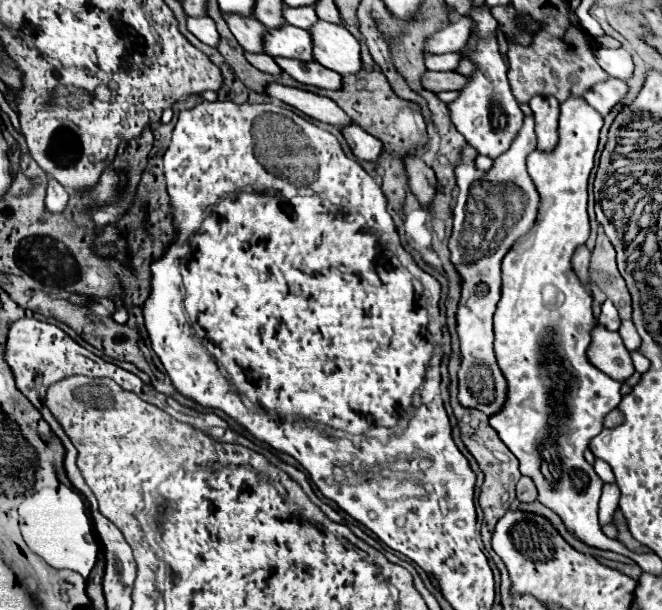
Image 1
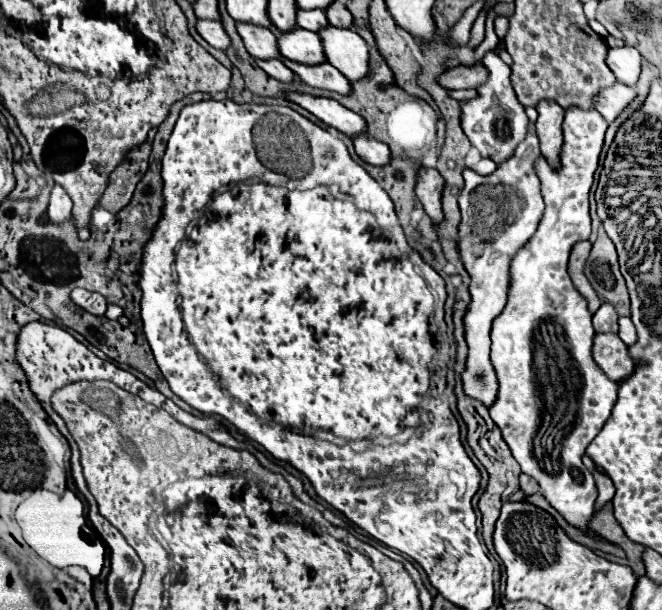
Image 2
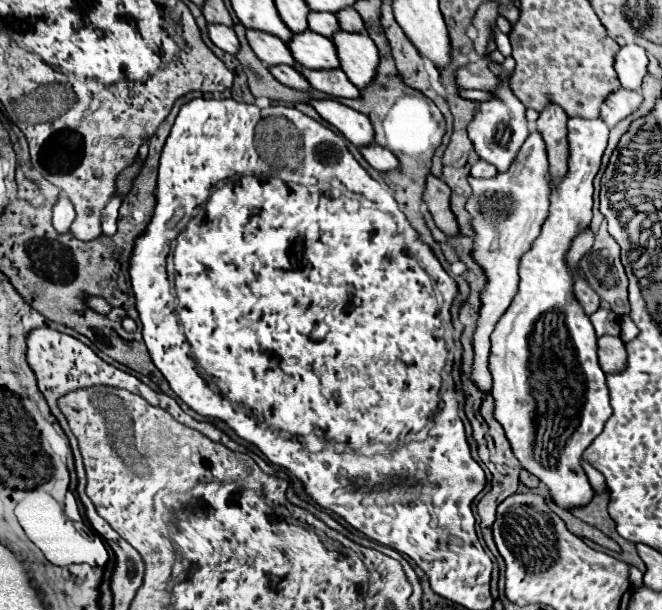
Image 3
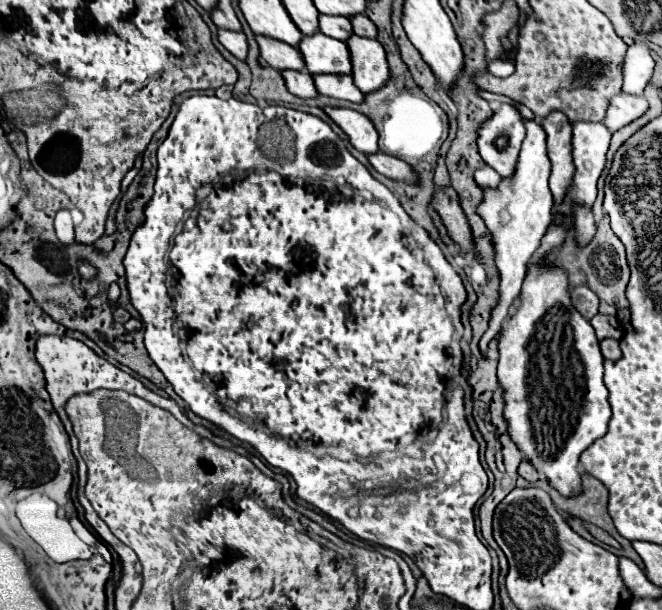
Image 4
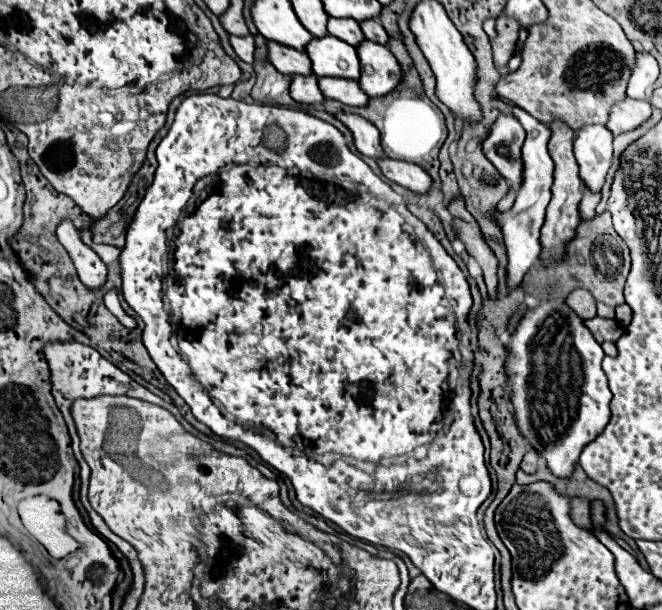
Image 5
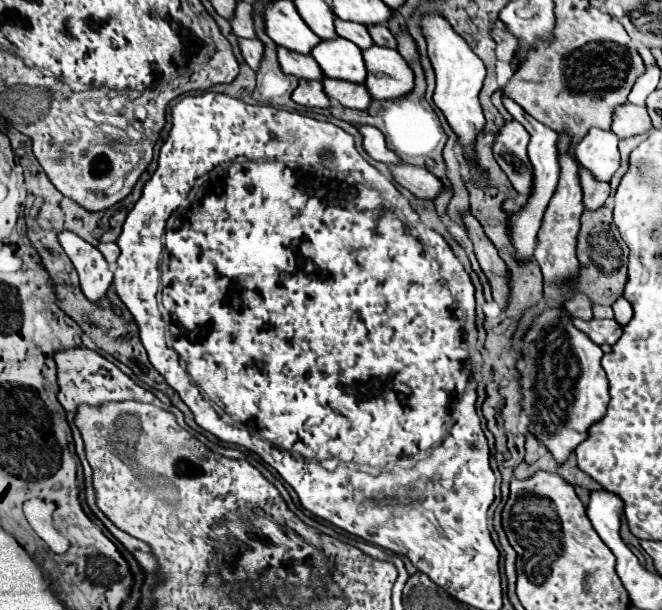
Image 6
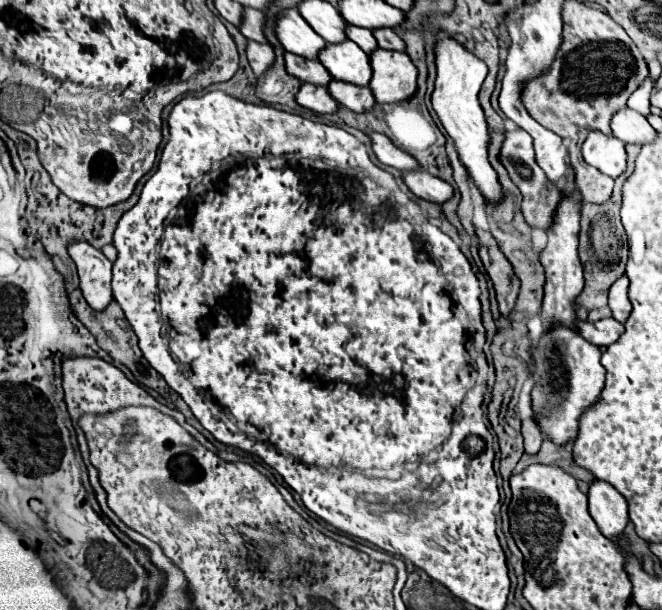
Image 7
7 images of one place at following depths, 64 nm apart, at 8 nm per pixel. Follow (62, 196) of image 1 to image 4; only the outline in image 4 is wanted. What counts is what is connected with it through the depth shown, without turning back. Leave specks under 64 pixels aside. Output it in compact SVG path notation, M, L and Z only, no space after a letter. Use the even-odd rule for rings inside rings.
M70 208L58 210L58 214L54 218L54 230L56 230L56 236L60 242L74 244L74 224L72 224L72 216L70 216Z

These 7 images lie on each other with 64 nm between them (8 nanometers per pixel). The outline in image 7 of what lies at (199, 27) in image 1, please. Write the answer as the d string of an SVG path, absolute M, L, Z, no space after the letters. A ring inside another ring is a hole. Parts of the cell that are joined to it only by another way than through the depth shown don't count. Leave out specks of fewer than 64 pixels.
M248 40L246 56L248 56L250 68L254 70L256 76L264 74L272 66L272 62L274 62L272 48L268 44L260 44L260 42L254 42L254 40Z

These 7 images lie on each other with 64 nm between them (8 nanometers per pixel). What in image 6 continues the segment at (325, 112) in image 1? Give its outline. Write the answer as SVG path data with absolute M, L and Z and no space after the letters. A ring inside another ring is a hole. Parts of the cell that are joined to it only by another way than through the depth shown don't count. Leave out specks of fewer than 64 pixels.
M354 124L358 128L358 132L362 134L362 148L366 150L366 154L374 160L380 160L384 164L400 164L402 160L392 152L388 150L386 146L386 140L382 136L382 132L374 126L362 126L362 124Z

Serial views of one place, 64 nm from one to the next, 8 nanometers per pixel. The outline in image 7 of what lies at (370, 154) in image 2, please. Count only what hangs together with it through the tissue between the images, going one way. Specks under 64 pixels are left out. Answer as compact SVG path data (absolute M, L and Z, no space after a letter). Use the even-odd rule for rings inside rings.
M410 170L410 172L402 172L402 180L404 184L410 188L410 192L422 200L430 200L430 202L446 202L452 196L452 186L436 176L432 176L426 170Z

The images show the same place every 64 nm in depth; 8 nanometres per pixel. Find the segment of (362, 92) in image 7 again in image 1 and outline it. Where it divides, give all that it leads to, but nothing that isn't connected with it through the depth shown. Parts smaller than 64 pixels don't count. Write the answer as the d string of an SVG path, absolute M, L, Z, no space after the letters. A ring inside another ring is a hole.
M276 58L276 64L282 68L282 72L290 74L294 80L306 86L316 86L316 88L330 88L338 90L342 84L342 78L338 72L332 72L318 62L302 62L302 60L292 60L292 58Z

